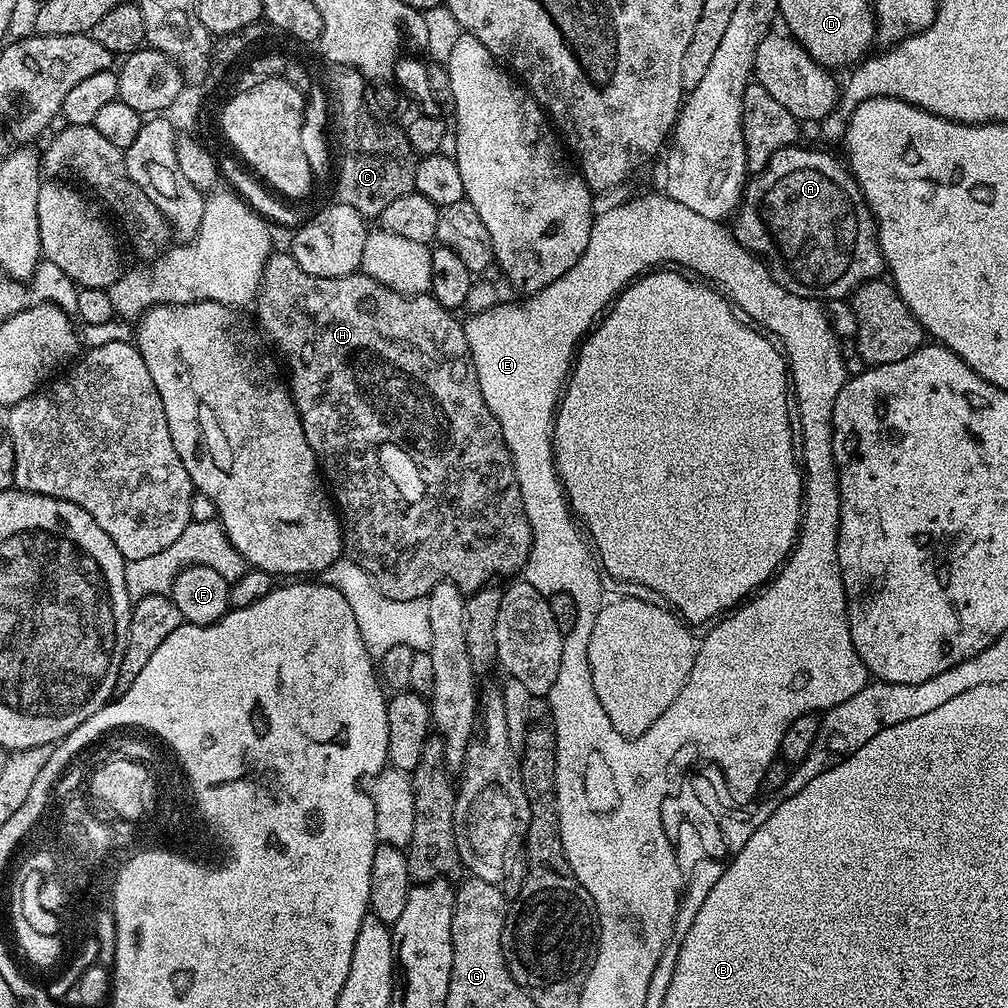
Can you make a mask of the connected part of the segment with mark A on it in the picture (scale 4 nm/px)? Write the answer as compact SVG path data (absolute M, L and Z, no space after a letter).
M793 146L783 148L770 158L762 172L745 183L730 227L732 235L746 250L764 261L774 282L790 294L811 296L821 302L851 297L860 284L883 277L884 255L876 237L876 220L860 189L860 183L843 163L828 152Z

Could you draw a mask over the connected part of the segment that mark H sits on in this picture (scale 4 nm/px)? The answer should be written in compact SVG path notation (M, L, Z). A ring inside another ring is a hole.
M288 250L273 251L265 262L264 277L260 280L255 304L256 320L261 328L259 331L268 332L273 346L284 355L288 363L286 383L300 415L306 442L310 442L314 450L316 463L338 509L347 559L366 570L382 595L395 600L418 600L425 595L426 586L441 584L444 580L456 584L461 593L471 594L491 585L495 576L515 577L519 573L516 571L527 560L529 563L532 556L532 531L526 518L522 494L518 490L512 455L502 438L502 426L498 426L498 418L494 418L490 406L486 406L486 398L482 398L482 390L468 355L464 327L459 319L456 321L452 317L455 315L449 309L443 308L430 294L395 292L359 270L338 278L311 276L298 266L298 262L294 262Z

